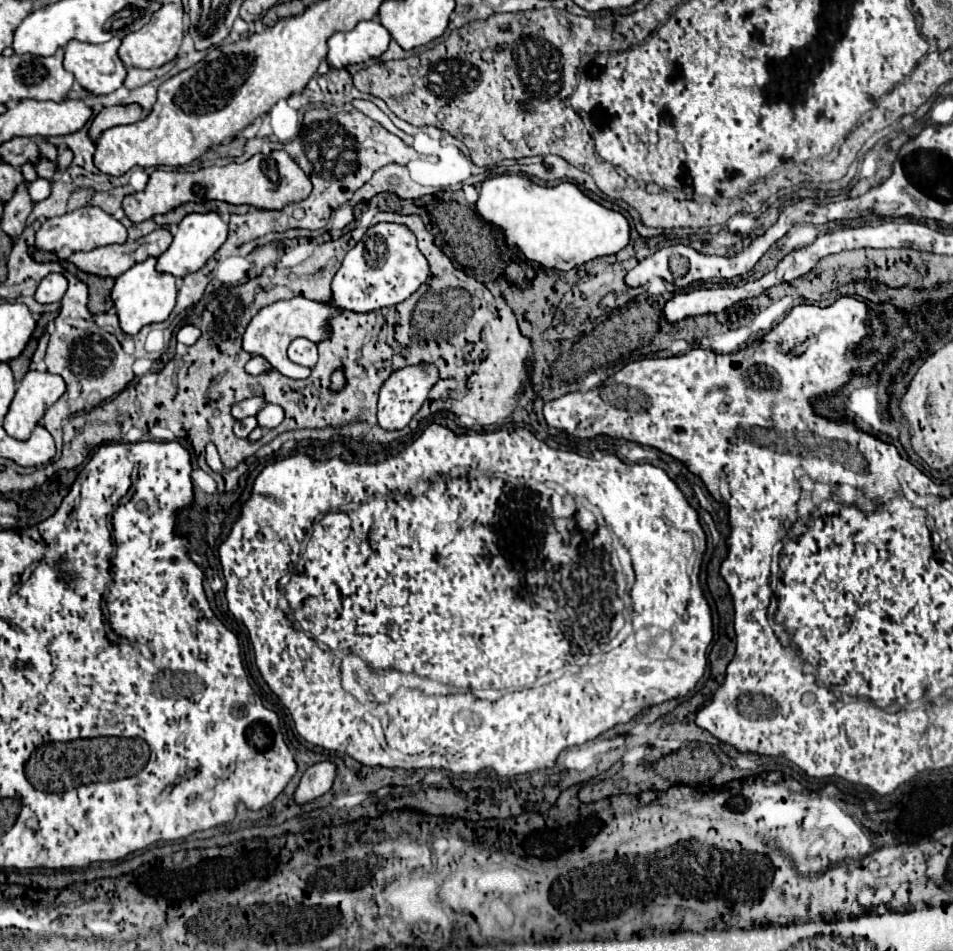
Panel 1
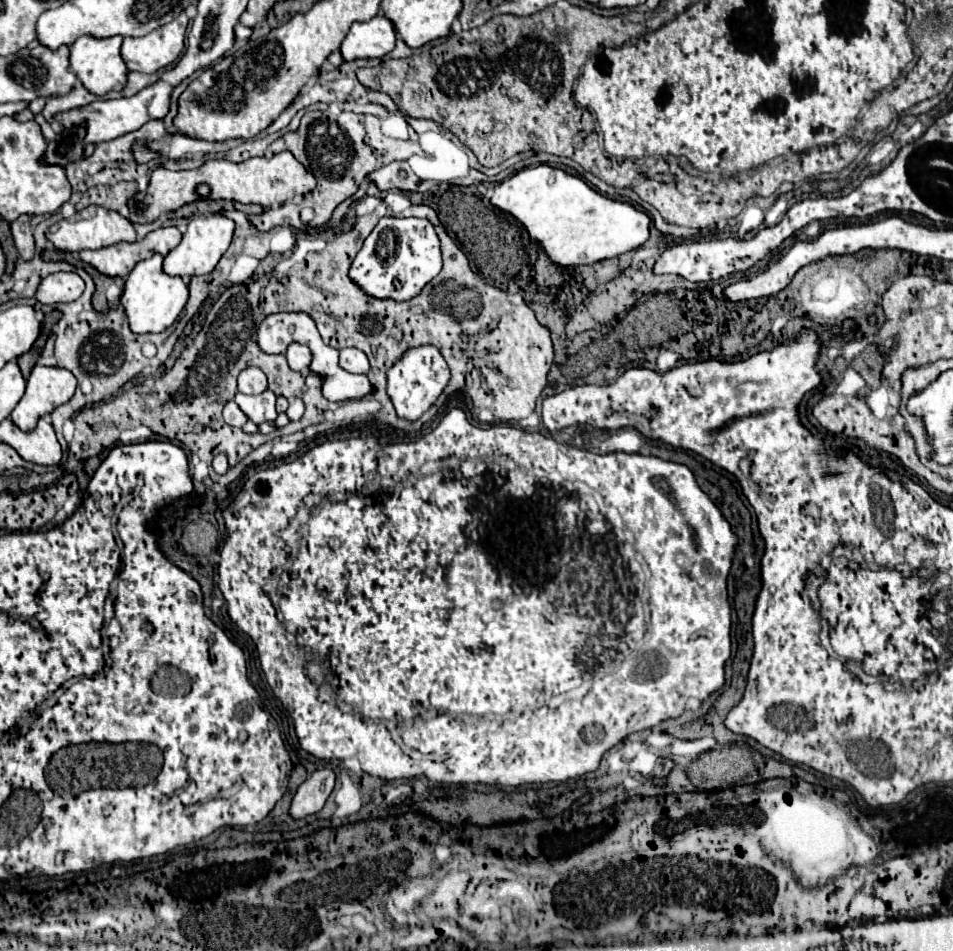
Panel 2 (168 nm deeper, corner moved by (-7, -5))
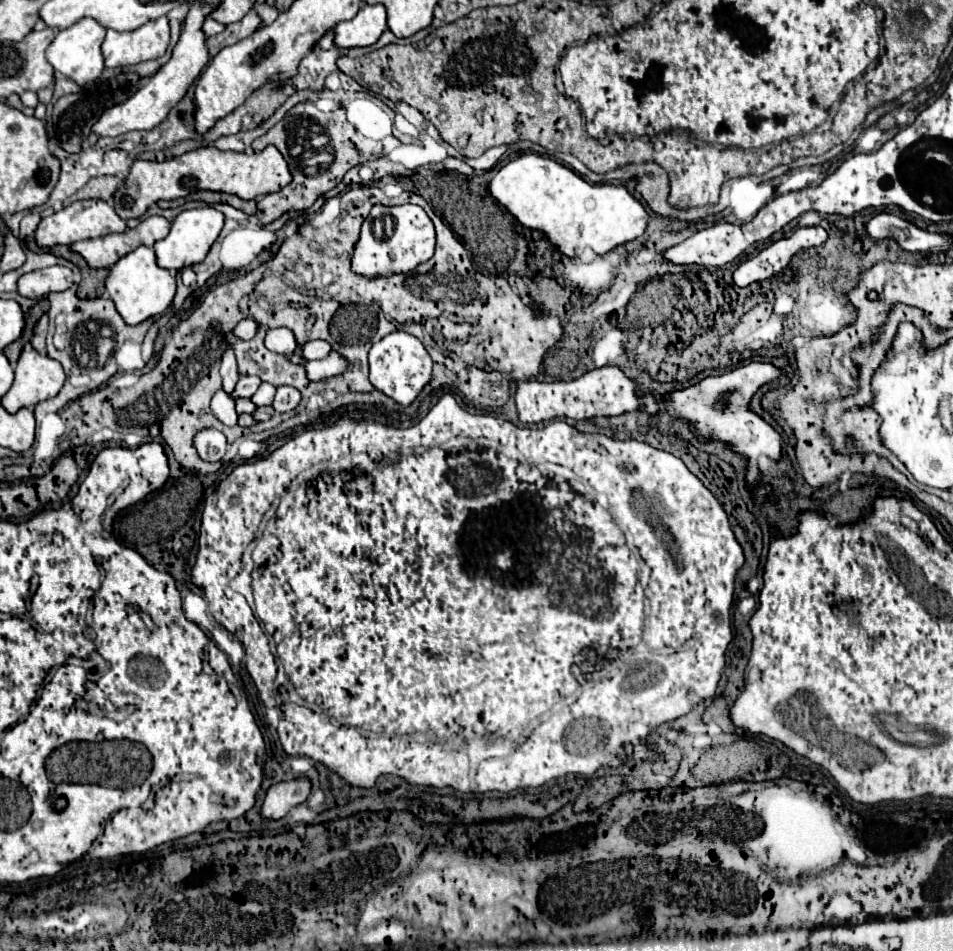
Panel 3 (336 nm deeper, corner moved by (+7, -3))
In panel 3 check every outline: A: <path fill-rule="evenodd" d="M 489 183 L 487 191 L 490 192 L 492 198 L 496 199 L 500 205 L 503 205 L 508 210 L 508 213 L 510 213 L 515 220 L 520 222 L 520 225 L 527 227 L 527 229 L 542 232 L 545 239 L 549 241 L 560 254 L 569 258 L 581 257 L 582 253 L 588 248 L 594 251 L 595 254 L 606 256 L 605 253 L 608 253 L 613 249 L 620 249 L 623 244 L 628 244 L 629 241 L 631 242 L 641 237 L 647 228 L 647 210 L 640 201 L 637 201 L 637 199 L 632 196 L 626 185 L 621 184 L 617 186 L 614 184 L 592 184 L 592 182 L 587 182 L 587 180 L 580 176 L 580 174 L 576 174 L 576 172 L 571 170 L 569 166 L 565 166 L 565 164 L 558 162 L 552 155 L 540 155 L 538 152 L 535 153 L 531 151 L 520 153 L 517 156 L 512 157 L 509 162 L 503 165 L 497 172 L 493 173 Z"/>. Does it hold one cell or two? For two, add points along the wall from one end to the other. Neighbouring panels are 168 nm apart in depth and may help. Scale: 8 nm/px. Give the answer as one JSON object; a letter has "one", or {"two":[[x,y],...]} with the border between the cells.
{"A":"one"}

